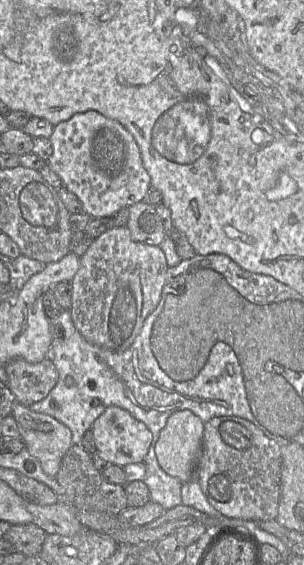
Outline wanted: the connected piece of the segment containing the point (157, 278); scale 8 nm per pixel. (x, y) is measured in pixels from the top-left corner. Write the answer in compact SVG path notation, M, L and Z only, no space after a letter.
M112 227L94 239L80 258L80 266L71 280L72 321L79 333L91 344L113 352L127 350L140 333L146 318L160 302L166 281L167 261L160 246L134 241L129 229Z

